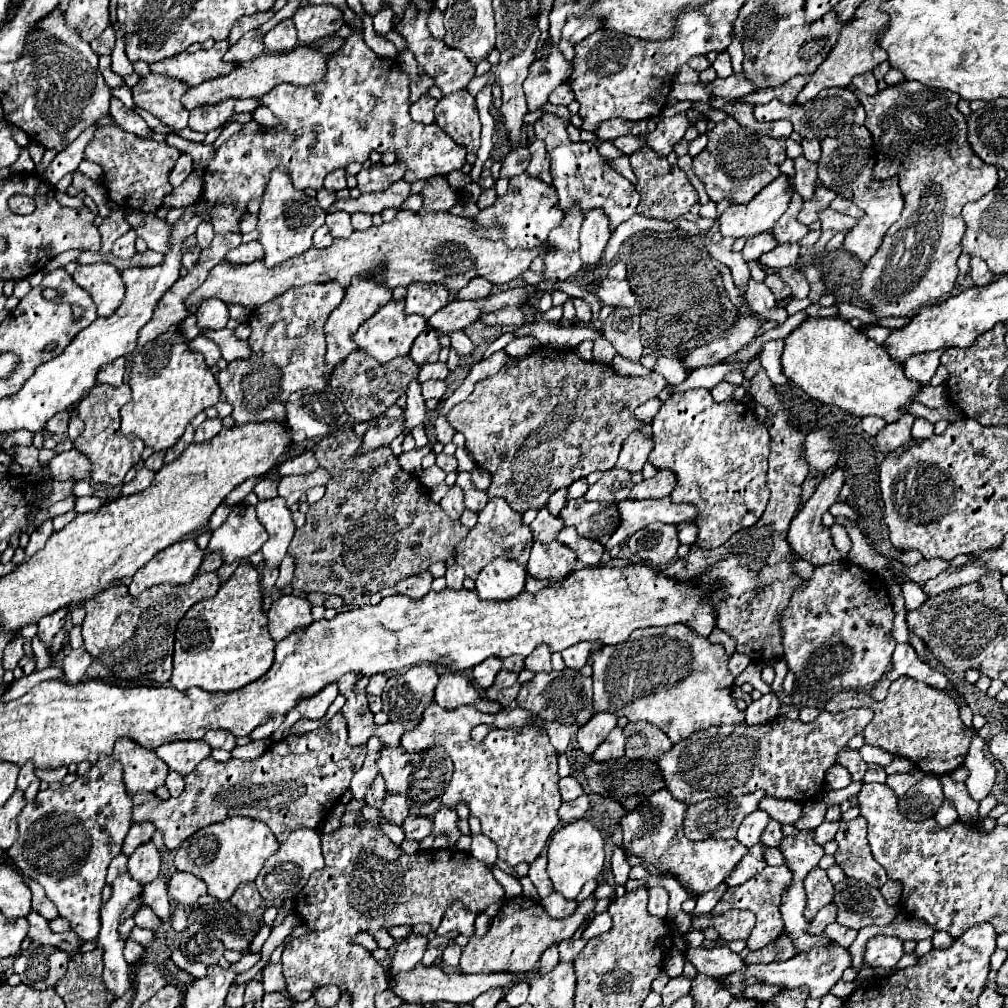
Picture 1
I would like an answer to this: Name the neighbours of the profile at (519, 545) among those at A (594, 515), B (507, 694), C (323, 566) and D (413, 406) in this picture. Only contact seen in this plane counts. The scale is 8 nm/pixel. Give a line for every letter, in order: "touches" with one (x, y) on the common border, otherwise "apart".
A: apart
B: apart
C: touches (458, 542)
D: apart

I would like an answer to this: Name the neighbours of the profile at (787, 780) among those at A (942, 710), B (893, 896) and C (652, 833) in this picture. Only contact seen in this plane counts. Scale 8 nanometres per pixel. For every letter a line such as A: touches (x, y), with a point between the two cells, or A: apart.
A: touches (870, 719)
B: apart
C: touches (676, 798)

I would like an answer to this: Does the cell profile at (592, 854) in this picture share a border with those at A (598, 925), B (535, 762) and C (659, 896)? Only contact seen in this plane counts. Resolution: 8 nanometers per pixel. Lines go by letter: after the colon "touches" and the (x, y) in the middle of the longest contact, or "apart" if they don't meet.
A: apart
B: touches (551, 835)
C: apart

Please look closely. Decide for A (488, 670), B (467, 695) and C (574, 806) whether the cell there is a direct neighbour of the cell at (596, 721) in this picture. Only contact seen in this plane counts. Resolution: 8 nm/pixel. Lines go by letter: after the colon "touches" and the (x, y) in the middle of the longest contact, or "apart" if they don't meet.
A: apart
B: apart
C: apart

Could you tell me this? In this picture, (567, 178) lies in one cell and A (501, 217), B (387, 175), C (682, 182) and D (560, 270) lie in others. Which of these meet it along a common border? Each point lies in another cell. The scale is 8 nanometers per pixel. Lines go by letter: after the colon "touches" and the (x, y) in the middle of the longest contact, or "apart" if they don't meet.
A: touches (557, 197)
B: apart
C: touches (639, 195)
D: touches (578, 204)

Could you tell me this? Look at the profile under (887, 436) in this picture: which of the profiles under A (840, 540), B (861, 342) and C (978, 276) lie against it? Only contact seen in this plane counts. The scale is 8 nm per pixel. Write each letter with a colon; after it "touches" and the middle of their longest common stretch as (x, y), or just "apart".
A: apart
B: touches (895, 420)
C: apart

